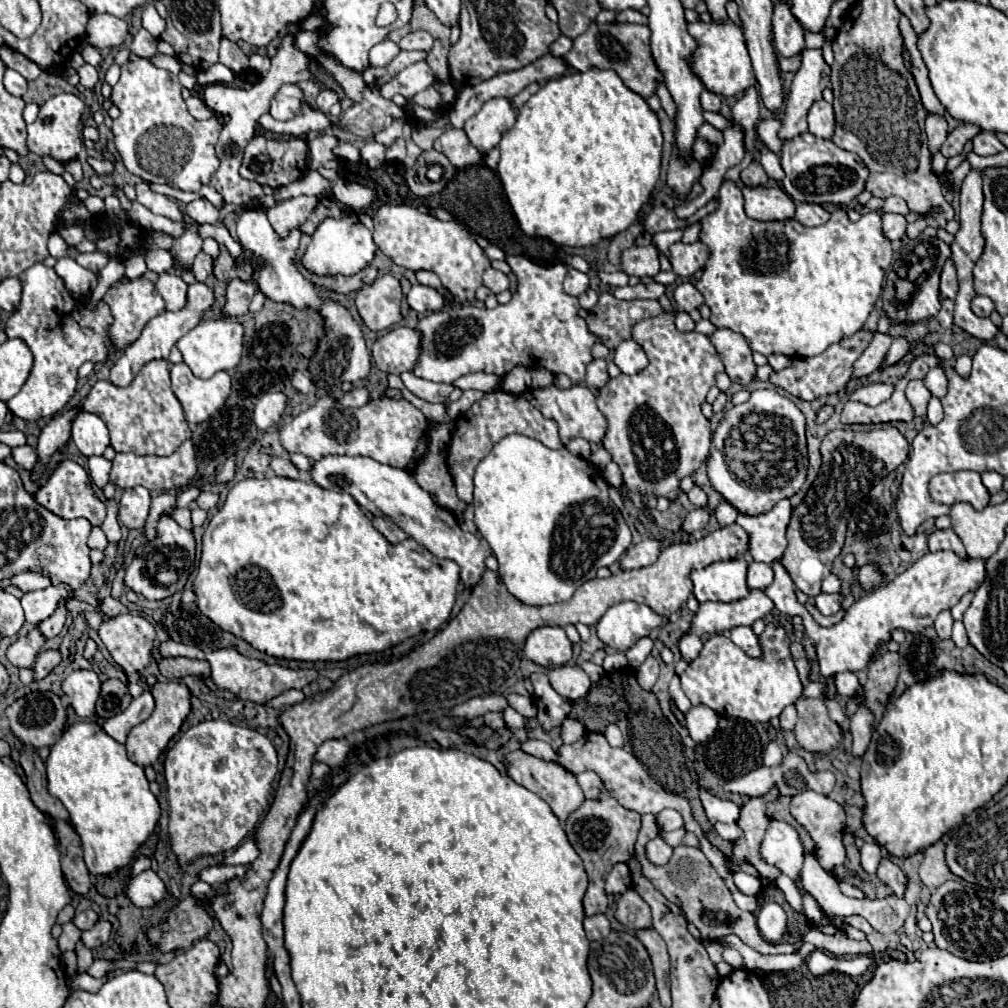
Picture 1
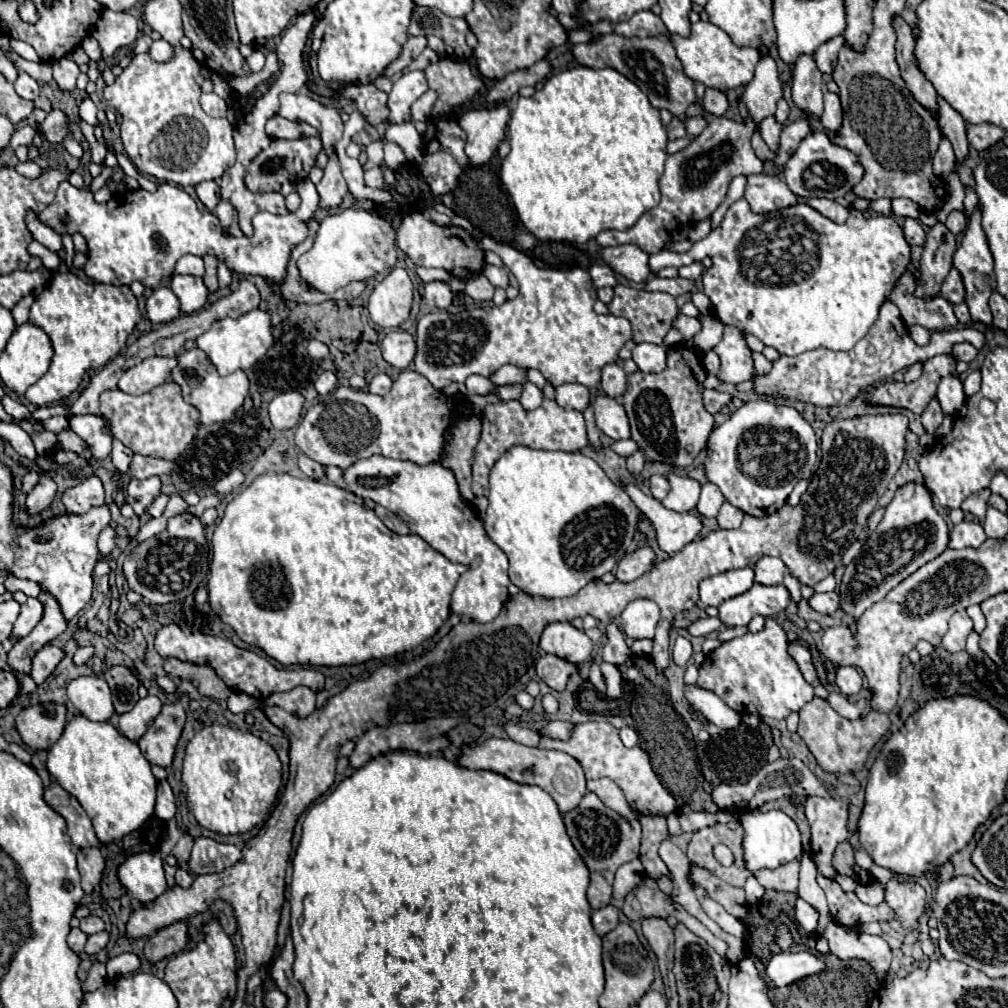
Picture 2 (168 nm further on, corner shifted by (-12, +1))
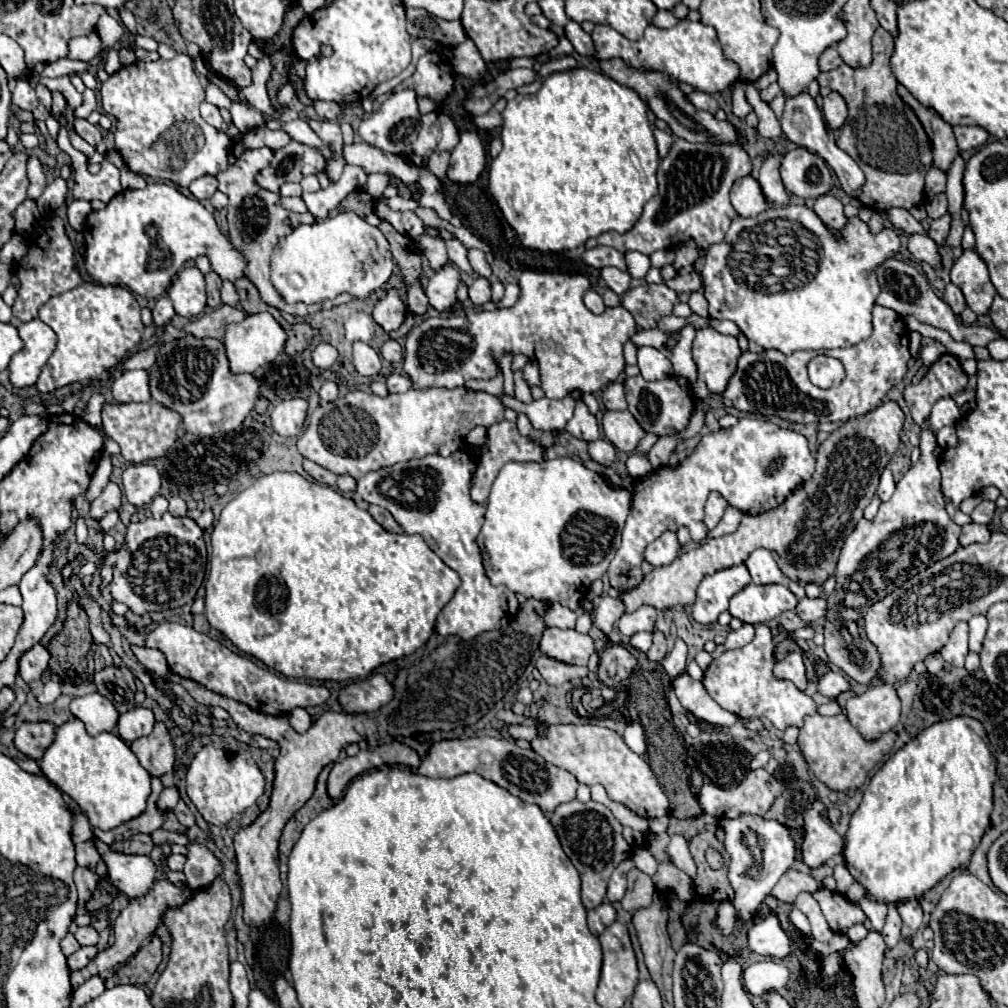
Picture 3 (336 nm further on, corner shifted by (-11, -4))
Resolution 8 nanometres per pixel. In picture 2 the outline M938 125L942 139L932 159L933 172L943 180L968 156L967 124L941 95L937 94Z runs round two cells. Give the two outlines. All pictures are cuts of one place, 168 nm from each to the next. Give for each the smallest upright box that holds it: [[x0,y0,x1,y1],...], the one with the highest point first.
[[937,94,968,162],[932,136,958,180]]

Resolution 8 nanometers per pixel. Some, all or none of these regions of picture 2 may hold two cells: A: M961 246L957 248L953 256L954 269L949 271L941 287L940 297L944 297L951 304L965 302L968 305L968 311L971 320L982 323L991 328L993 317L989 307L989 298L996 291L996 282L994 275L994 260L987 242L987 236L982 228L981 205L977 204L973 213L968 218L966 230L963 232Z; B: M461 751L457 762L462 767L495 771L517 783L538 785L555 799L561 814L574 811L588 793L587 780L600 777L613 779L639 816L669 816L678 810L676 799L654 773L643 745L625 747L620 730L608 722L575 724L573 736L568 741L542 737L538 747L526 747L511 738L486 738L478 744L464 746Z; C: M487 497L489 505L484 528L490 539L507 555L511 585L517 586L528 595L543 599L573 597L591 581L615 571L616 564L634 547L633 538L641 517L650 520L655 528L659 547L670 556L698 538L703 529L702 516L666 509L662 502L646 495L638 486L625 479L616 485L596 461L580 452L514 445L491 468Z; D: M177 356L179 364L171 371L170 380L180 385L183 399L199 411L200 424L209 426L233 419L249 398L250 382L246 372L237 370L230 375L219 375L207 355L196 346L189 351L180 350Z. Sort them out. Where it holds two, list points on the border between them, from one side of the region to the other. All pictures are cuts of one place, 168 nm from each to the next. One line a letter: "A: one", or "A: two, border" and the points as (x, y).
A: two, border (954, 269), (958, 271), (962, 278), (965, 291), (964, 301)
B: two, border (538, 747), (566, 752), (578, 762), (588, 779)
C: two, border (621, 483), (622, 488), (641, 516)
D: one

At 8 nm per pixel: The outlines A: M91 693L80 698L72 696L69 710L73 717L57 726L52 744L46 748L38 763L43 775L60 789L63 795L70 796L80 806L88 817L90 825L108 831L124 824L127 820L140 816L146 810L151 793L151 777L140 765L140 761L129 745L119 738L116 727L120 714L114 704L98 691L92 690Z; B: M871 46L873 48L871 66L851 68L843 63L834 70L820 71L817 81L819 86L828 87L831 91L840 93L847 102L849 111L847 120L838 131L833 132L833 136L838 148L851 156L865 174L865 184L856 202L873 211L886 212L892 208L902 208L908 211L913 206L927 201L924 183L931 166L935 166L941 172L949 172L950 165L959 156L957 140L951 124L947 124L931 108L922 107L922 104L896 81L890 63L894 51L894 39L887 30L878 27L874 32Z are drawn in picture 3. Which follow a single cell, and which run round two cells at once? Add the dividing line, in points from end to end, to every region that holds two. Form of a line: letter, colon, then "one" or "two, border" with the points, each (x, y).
A: two, border (73, 717), (75, 716), (80, 720), (90, 735), (95, 735), (102, 731), (115, 732)
B: two, border (899, 83), (896, 86), (897, 94), (916, 114), (921, 123), (930, 142), (933, 165)

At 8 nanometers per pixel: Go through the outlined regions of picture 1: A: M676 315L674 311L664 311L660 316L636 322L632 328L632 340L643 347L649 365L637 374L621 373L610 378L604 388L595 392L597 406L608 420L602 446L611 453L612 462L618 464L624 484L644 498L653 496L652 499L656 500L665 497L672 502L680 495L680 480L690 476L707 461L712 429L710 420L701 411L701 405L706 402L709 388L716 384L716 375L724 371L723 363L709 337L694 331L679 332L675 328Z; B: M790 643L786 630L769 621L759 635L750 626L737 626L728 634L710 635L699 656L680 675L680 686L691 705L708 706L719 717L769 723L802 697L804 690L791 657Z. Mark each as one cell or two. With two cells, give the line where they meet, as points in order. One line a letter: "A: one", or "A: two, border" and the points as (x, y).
A: one
B: two, border (728, 633), (734, 643), (754, 657), (758, 657), (761, 650), (758, 635)

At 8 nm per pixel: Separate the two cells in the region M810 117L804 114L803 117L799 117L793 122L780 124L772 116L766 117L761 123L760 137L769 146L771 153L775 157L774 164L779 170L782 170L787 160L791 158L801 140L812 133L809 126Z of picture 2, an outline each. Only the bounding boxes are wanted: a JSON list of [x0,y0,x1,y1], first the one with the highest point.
[[774,114,812,170],[760,116,784,157]]

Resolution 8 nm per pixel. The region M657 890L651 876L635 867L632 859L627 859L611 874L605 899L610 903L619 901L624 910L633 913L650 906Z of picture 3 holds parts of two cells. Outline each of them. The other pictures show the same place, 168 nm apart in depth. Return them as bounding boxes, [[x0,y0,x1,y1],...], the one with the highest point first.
[[605,859,635,903],[619,867,657,913]]

